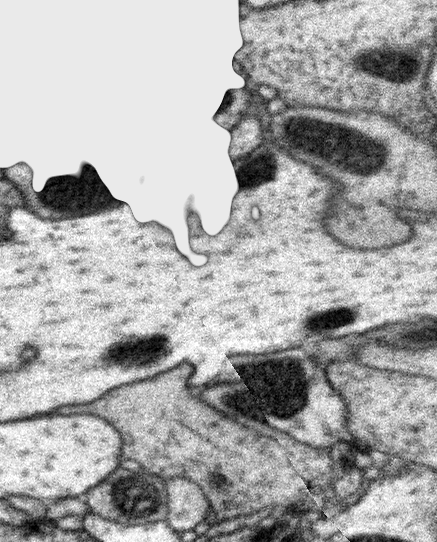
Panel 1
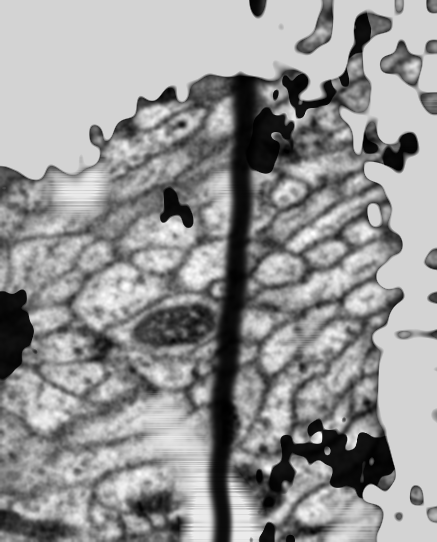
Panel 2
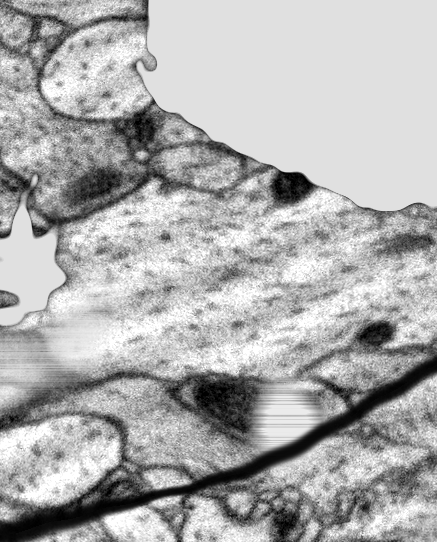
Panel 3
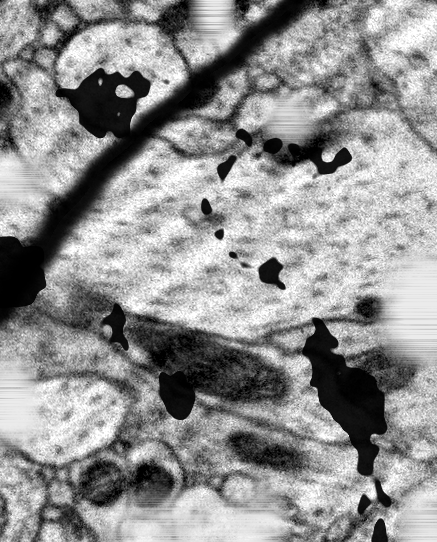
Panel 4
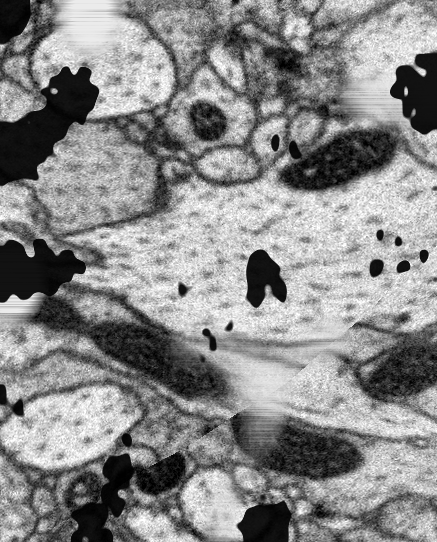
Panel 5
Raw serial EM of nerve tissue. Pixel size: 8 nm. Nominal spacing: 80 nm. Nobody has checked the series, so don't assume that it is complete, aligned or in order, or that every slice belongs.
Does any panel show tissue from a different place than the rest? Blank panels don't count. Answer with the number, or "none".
2

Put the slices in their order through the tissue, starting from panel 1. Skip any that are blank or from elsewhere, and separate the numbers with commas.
1, 3, 4, 5

